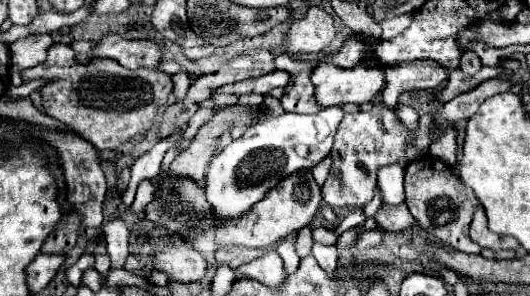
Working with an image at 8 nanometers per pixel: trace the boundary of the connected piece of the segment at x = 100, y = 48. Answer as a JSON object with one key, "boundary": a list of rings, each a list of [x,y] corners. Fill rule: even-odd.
{"boundary":[[[108,35],[96,43],[92,57],[76,55],[80,63],[88,63],[88,59],[94,59],[94,57],[116,59],[128,69],[158,69],[158,65],[164,59],[164,53],[162,53],[162,47],[152,39],[128,41],[128,39],[122,39],[120,35]]]}

